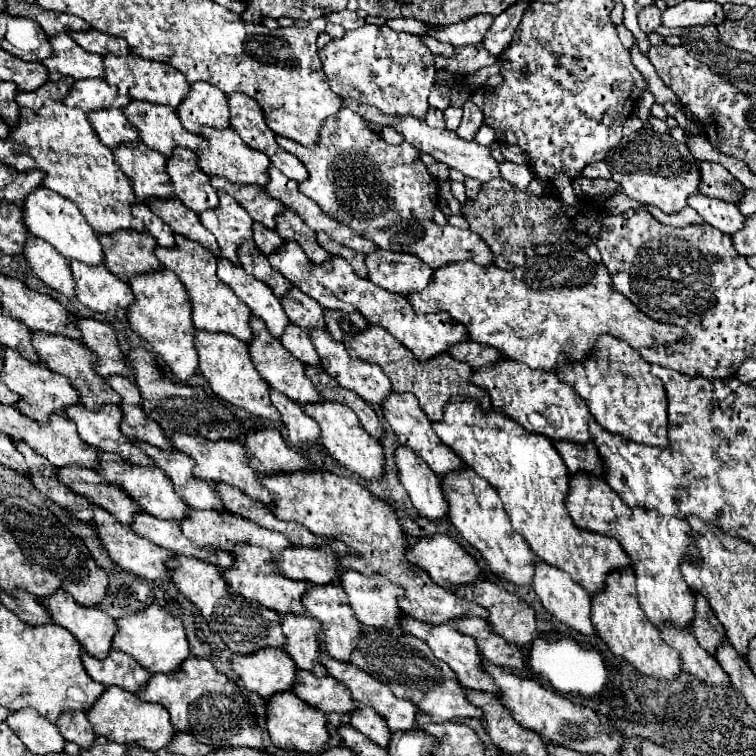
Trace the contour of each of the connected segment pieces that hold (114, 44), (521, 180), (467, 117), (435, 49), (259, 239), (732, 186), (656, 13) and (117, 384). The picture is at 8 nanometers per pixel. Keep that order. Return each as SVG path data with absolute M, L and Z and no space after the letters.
M90 28L86 32L70 32L70 36L72 36L72 40L76 40L76 44L80 44L84 50L94 52L94 54L108 54L108 52L130 54L128 44L122 38L98 32L94 28Z
M500 162L500 176L518 188L526 188L532 182L532 174L528 166L520 166L514 162Z
M468 100L462 106L462 110L464 110L464 116L462 116L462 124L456 130L456 134L464 140L472 140L474 134L478 132L478 128L482 126L482 110L472 100Z
M424 34L424 36L422 36L422 40L424 40L424 44L432 50L432 54L434 54L434 56L454 56L454 54L456 54L456 50L454 50L454 46L452 46L452 44L438 42L438 40L430 38L428 34Z
M254 224L254 226L252 226L252 238L254 238L254 244L256 244L266 256L272 254L274 250L278 250L278 248L280 248L280 242L284 242L274 230L268 230L268 228L260 226L260 224Z
M700 162L700 192L736 204L744 192L744 186L722 164Z
M654 4L642 8L642 10L638 12L638 24L640 24L640 28L642 28L646 34L650 34L654 28L660 26L660 14L662 14L662 12L660 12Z
M110 376L110 378L106 378L106 382L122 396L122 406L134 408L134 406L142 404L138 386L134 382L130 382L128 378L124 378L124 376Z

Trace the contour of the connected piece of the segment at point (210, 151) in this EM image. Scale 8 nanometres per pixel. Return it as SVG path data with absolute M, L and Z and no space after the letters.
M202 128L200 134L210 144L204 150L196 150L198 166L200 166L202 172L224 176L224 178L228 178L234 184L258 184L258 186L266 186L266 182L268 182L266 168L270 166L270 160L268 160L268 156L264 156L264 152L248 148L232 128L226 128L226 130Z

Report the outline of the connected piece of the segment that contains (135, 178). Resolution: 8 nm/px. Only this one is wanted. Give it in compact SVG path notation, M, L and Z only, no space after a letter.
M142 142L120 144L112 152L116 166L132 180L132 190L138 196L138 200L146 200L150 196L154 198L174 196L170 176L164 172L166 170L164 154L150 150Z

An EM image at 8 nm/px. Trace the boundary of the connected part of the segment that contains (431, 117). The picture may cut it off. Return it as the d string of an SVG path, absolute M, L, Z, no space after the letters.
M428 108L428 116L426 116L424 120L426 120L426 124L432 126L432 128L444 128L444 116L442 116L442 112L436 110L436 108Z

